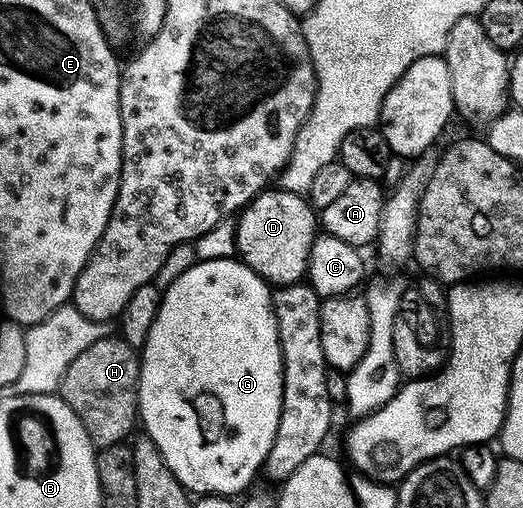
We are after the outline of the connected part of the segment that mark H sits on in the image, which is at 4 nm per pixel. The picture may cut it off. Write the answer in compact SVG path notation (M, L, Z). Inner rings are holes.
M104 335L77 355L59 384L58 396L69 403L81 423L85 423L85 431L89 431L96 450L124 444L132 436L131 428L137 425L139 416L140 360L137 350L129 347L122 337Z

